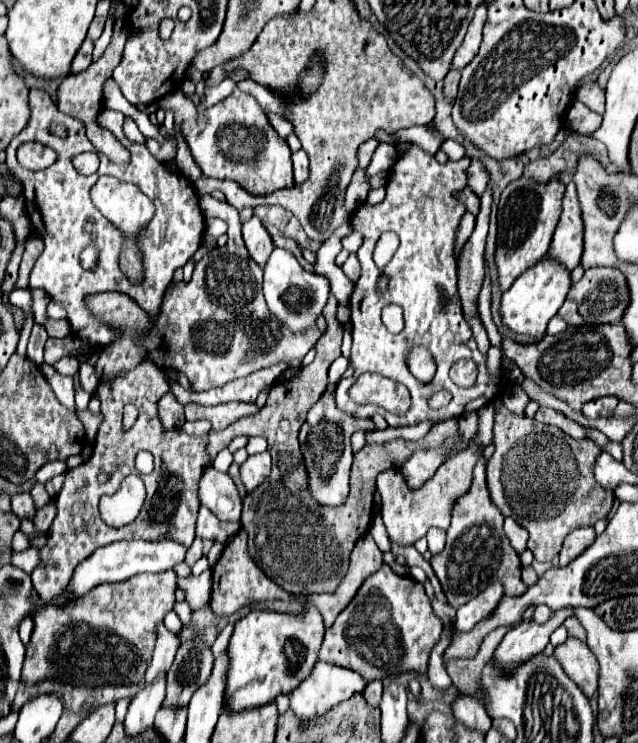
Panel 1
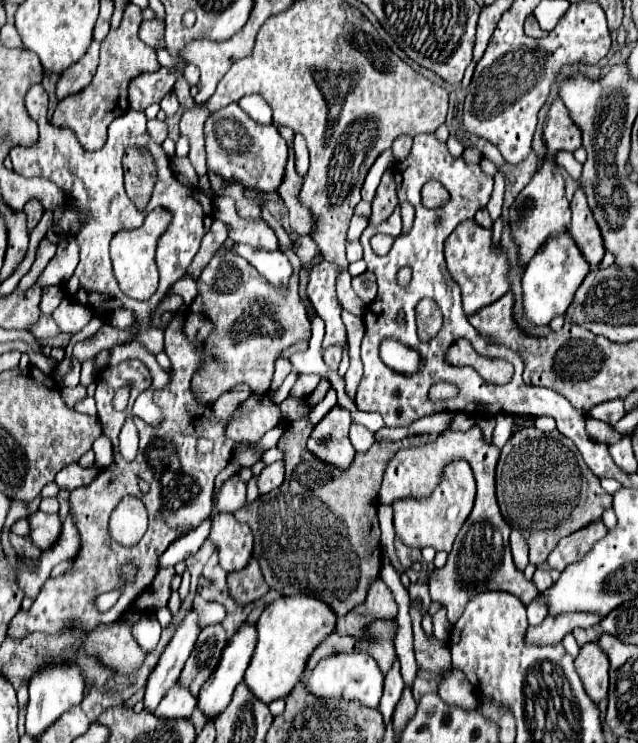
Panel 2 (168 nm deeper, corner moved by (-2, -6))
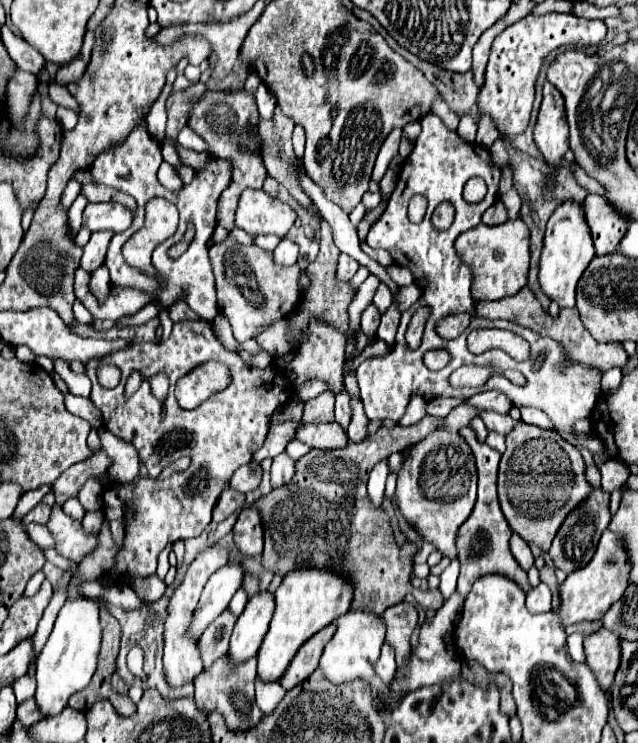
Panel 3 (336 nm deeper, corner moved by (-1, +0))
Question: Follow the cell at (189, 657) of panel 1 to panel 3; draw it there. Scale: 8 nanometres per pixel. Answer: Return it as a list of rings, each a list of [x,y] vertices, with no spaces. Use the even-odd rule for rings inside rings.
[[[225,611],[221,613],[201,635],[199,639],[199,653],[201,653],[201,661],[203,661],[203,669],[209,669],[219,657],[223,657],[229,649],[229,637],[235,625],[235,617]]]

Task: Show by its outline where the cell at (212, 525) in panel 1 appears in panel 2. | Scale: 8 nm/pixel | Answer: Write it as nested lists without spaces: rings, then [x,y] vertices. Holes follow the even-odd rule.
[[[220,513],[210,531],[210,539],[216,543],[220,553],[220,567],[224,571],[240,571],[252,559],[254,539],[246,523],[234,519],[232,513]]]

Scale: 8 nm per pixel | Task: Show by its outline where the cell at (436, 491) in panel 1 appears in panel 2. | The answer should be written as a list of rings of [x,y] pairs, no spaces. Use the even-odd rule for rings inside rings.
[[[454,459],[454,463],[446,465],[446,471],[442,473],[440,483],[432,495],[422,499],[406,497],[392,503],[396,535],[408,547],[418,547],[418,549],[434,547],[436,551],[450,553],[460,527],[464,525],[464,521],[472,511],[474,495],[476,495],[476,483],[470,465],[464,459]]]

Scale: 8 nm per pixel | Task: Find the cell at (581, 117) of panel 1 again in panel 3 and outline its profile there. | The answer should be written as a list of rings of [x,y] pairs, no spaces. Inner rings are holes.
[[[545,83],[543,87],[543,103],[535,123],[535,143],[549,169],[557,171],[563,155],[569,151],[569,127],[565,119],[563,97],[551,83]]]

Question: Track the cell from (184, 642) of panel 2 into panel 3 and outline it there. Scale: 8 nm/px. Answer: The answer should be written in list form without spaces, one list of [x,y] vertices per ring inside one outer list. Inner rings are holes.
[[[225,565],[209,577],[197,603],[197,609],[193,613],[193,619],[189,623],[191,637],[199,639],[207,629],[207,625],[227,609],[227,603],[241,587],[241,581],[243,581],[243,569],[239,565]]]

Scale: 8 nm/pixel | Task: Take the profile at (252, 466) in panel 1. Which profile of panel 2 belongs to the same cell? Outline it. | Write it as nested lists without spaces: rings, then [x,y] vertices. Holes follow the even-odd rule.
[[[276,461],[276,463],[268,465],[260,473],[260,477],[258,477],[258,489],[260,489],[260,493],[268,493],[274,487],[280,487],[282,481],[284,481],[284,463]]]

